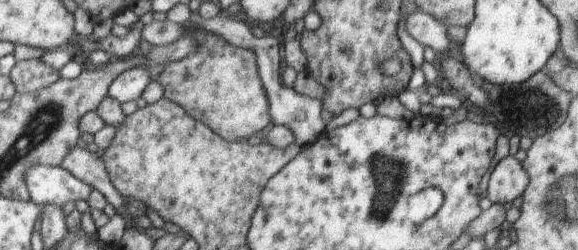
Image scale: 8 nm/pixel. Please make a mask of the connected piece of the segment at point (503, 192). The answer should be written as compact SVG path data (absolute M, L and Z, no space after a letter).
M508 156L492 167L485 182L486 196L492 204L510 206L529 186L529 177L524 166Z

